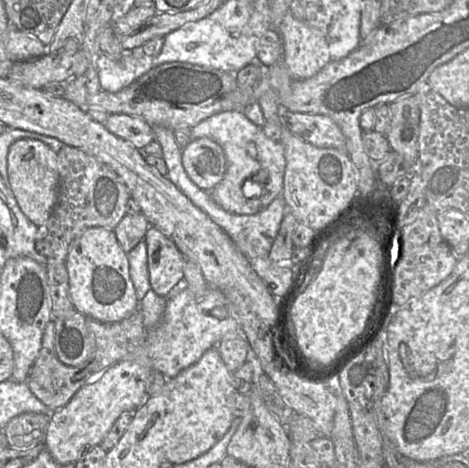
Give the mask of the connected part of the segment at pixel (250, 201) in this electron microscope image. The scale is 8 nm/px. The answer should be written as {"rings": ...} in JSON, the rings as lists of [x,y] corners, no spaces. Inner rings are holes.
{"rings":[[[242,110],[223,111],[208,117],[191,128],[191,136],[192,140],[208,137],[216,141],[224,150],[226,157],[225,175],[209,191],[212,199],[224,210],[242,215],[255,214],[281,195],[286,168],[283,144],[280,141],[269,139],[262,127],[255,125]],[[249,142],[255,143],[256,156],[247,154],[246,145]],[[249,178],[263,182],[262,193],[257,197],[248,198],[243,193],[243,183]]]}

